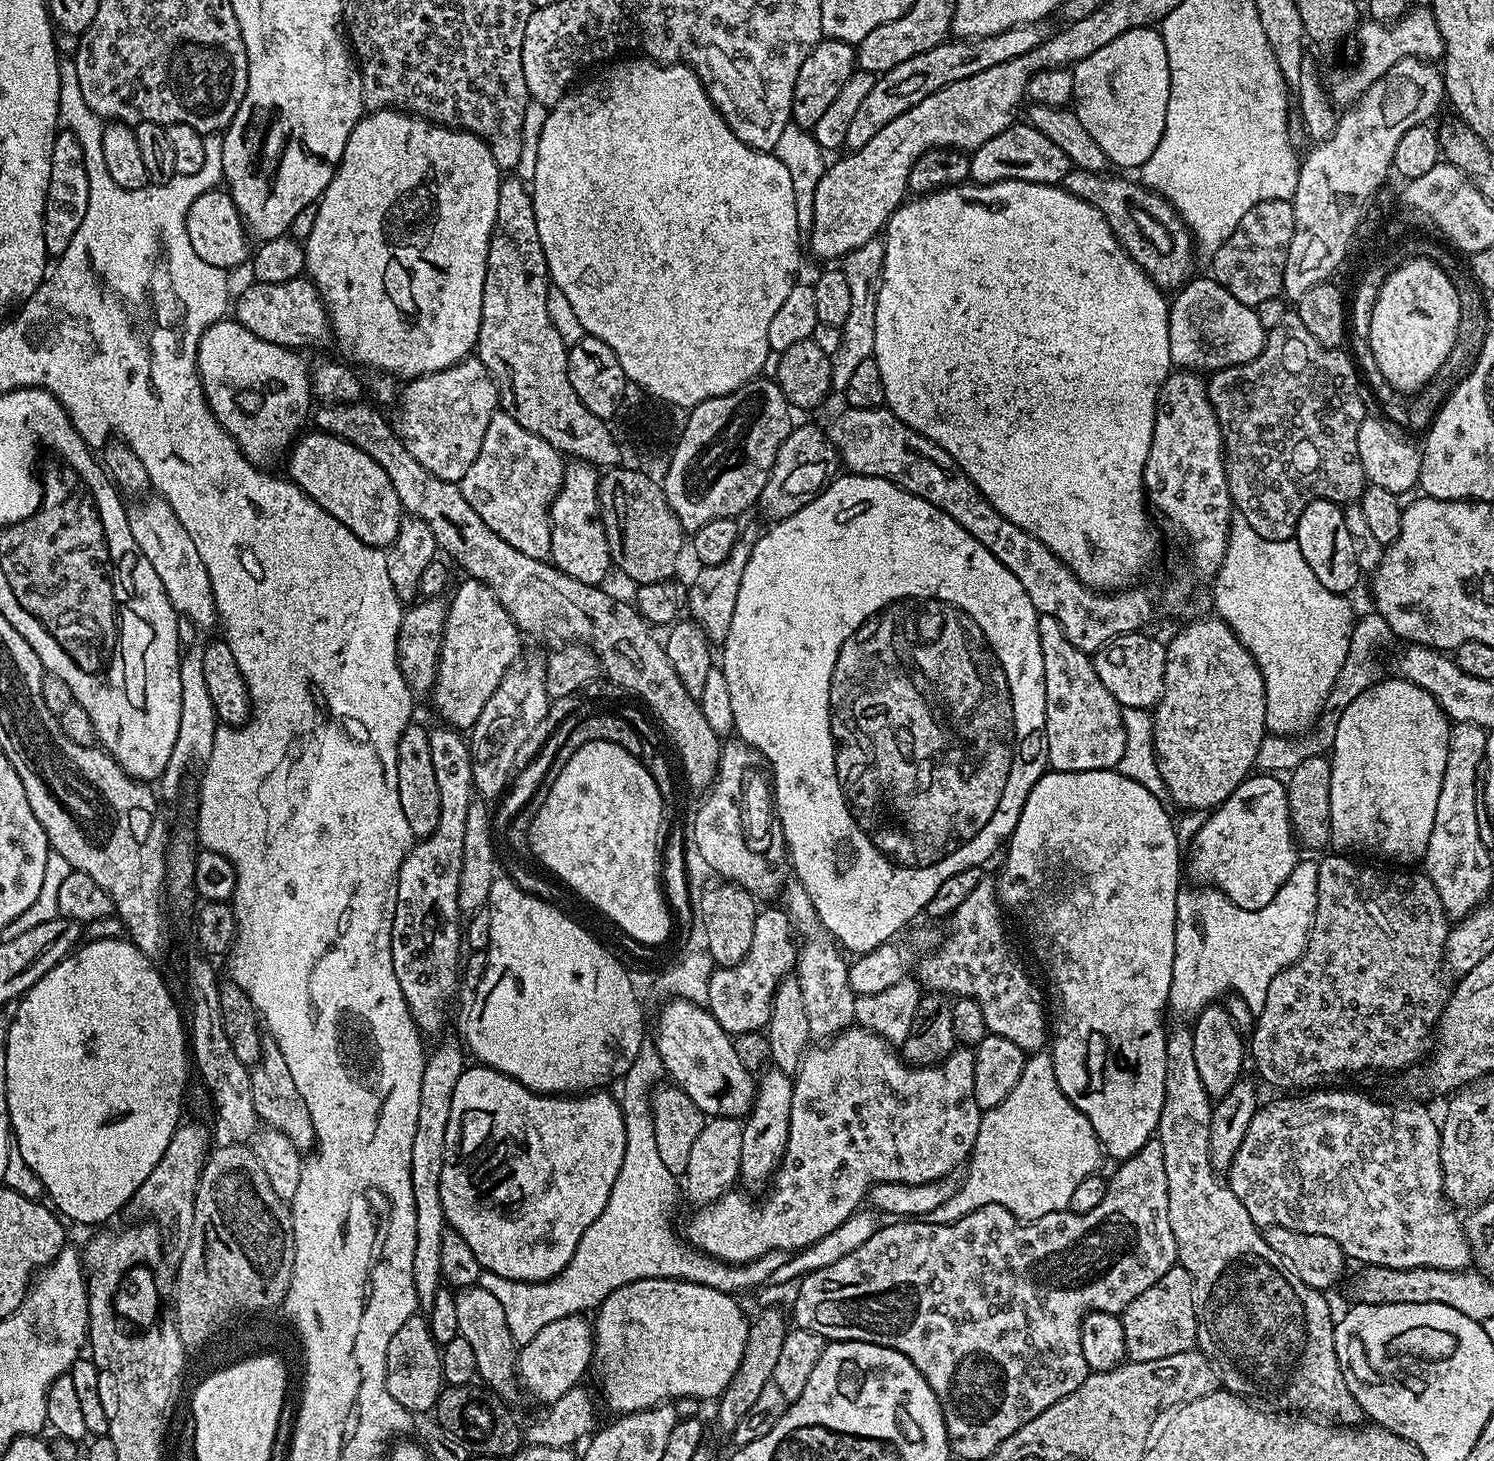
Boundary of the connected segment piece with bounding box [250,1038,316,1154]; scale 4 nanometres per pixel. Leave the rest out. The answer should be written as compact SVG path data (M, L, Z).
M271 1038L260 1041L260 1056L251 1065L250 1090L254 1093L254 1110L257 1117L267 1127L282 1130L286 1138L301 1154L316 1148L314 1122L310 1118L310 1110L306 1110L306 1102L302 1102L302 1094L298 1094L298 1086L294 1086L294 1078L290 1074L290 1066L286 1066L286 1058L282 1058L282 1050Z

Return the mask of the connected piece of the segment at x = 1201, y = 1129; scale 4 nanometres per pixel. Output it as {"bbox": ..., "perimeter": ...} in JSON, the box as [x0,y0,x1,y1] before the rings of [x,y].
{"bbox":[1158,1027,1365,1426],"perimeter":[[[1191,1027],[1176,1028],[1167,1033],[1168,1041],[1166,1042],[1166,1094],[1162,1102],[1162,1114],[1160,1115],[1160,1126],[1158,1129],[1158,1139],[1162,1142],[1162,1154],[1166,1162],[1166,1186],[1168,1187],[1168,1209],[1170,1210],[1170,1230],[1174,1230],[1174,1242],[1176,1243],[1176,1259],[1179,1267],[1185,1268],[1190,1274],[1190,1278],[1194,1282],[1194,1314],[1196,1315],[1196,1348],[1203,1352],[1204,1356],[1216,1366],[1219,1383],[1222,1385],[1223,1391],[1232,1393],[1233,1396],[1241,1398],[1252,1398],[1248,1396],[1261,1396],[1264,1400],[1280,1399],[1288,1408],[1297,1408],[1297,1413],[1307,1414],[1312,1418],[1323,1418],[1328,1422],[1335,1422],[1340,1426],[1356,1426],[1365,1419],[1364,1411],[1358,1406],[1358,1402],[1354,1398],[1354,1394],[1350,1394],[1350,1386],[1346,1386],[1346,1378],[1342,1378],[1342,1370],[1338,1366],[1338,1354],[1334,1346],[1334,1334],[1336,1333],[1336,1325],[1334,1323],[1334,1315],[1332,1316],[1332,1308],[1328,1305],[1328,1300],[1323,1291],[1319,1288],[1311,1288],[1306,1286],[1306,1282],[1302,1282],[1302,1278],[1298,1278],[1298,1274],[1290,1274],[1290,1270],[1286,1270],[1286,1266],[1282,1266],[1282,1258],[1278,1258],[1278,1254],[1274,1254],[1274,1250],[1270,1250],[1270,1246],[1266,1246],[1264,1234],[1261,1229],[1257,1228],[1256,1224],[1250,1218],[1250,1214],[1246,1214],[1246,1206],[1242,1206],[1242,1202],[1233,1194],[1231,1187],[1212,1168],[1210,1162],[1210,1122],[1212,1121],[1212,1106],[1214,1103],[1213,1097],[1206,1094],[1206,1086],[1202,1086],[1202,1077],[1198,1074],[1198,1065],[1194,1059],[1194,1038],[1192,1037]]]}

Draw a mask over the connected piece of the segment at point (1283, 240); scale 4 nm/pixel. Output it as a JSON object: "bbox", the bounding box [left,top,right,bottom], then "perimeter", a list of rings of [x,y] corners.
{"bbox":[1210,201,1294,306],"perimeter":[[[1292,201],[1258,202],[1258,206],[1250,206],[1250,210],[1246,210],[1234,234],[1230,234],[1230,238],[1226,238],[1226,242],[1222,242],[1222,246],[1218,246],[1218,250],[1210,258],[1210,276],[1240,303],[1255,306],[1277,299],[1284,290],[1290,238],[1294,238]]]}

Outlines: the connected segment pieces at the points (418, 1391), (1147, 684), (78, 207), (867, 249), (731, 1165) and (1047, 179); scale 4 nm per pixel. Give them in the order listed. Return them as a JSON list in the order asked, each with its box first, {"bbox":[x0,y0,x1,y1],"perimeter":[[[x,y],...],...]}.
[{"bbox":[386,1314,445,1414],"perimeter":[[[417,1314],[406,1318],[402,1326],[390,1338],[390,1346],[386,1346],[386,1390],[390,1390],[390,1395],[395,1398],[403,1408],[413,1414],[419,1412],[431,1413],[436,1407],[436,1399],[440,1397],[440,1389],[445,1387],[442,1366],[440,1365],[441,1345],[436,1343],[432,1336],[432,1331],[428,1325],[428,1317],[424,1314]]]},{"bbox":[1092,631,1166,709],"perimeter":[[[1143,631],[1127,632],[1116,636],[1108,645],[1092,656],[1094,674],[1098,674],[1102,686],[1114,694],[1114,698],[1125,708],[1155,709],[1164,692],[1166,674],[1166,648],[1152,636],[1144,636]]]},{"bbox":[42,131,90,258],"perimeter":[[[57,131],[54,150],[50,154],[50,182],[46,186],[42,222],[42,238],[49,257],[58,258],[66,246],[70,246],[70,238],[74,238],[78,226],[82,226],[82,218],[86,218],[86,201],[89,198],[90,182],[86,179],[86,158],[82,154],[82,146],[72,132]]]},{"bbox":[830,238,884,390],"perimeter":[[[877,238],[858,246],[849,256],[843,257],[842,271],[846,274],[846,283],[850,285],[850,314],[840,327],[842,346],[838,346],[838,354],[832,356],[830,378],[832,387],[842,390],[850,382],[854,370],[862,362],[873,359],[874,350],[874,314],[878,306],[878,294],[884,269],[884,242]]]},{"bbox":[682,1116,743,1206],"perimeter":[[[713,1116],[705,1119],[702,1126],[702,1134],[694,1142],[690,1149],[690,1158],[686,1162],[686,1170],[682,1177],[682,1188],[688,1191],[688,1196],[696,1206],[711,1206],[718,1197],[726,1195],[728,1191],[739,1181],[740,1163],[742,1162],[742,1130],[743,1123],[735,1116]]]},{"bbox":[968,122,1073,186],"perimeter":[[[1017,122],[1011,124],[1006,130],[1002,130],[1002,134],[994,134],[994,138],[990,138],[990,142],[982,142],[982,146],[974,149],[970,156],[968,174],[977,184],[993,184],[1003,180],[1025,180],[1035,184],[1060,186],[1063,185],[1066,174],[1071,172],[1073,167],[1071,158],[1059,146],[1054,146],[1054,142],[1050,142],[1050,138],[1046,138],[1046,134],[1042,134],[1027,122]]]}]

